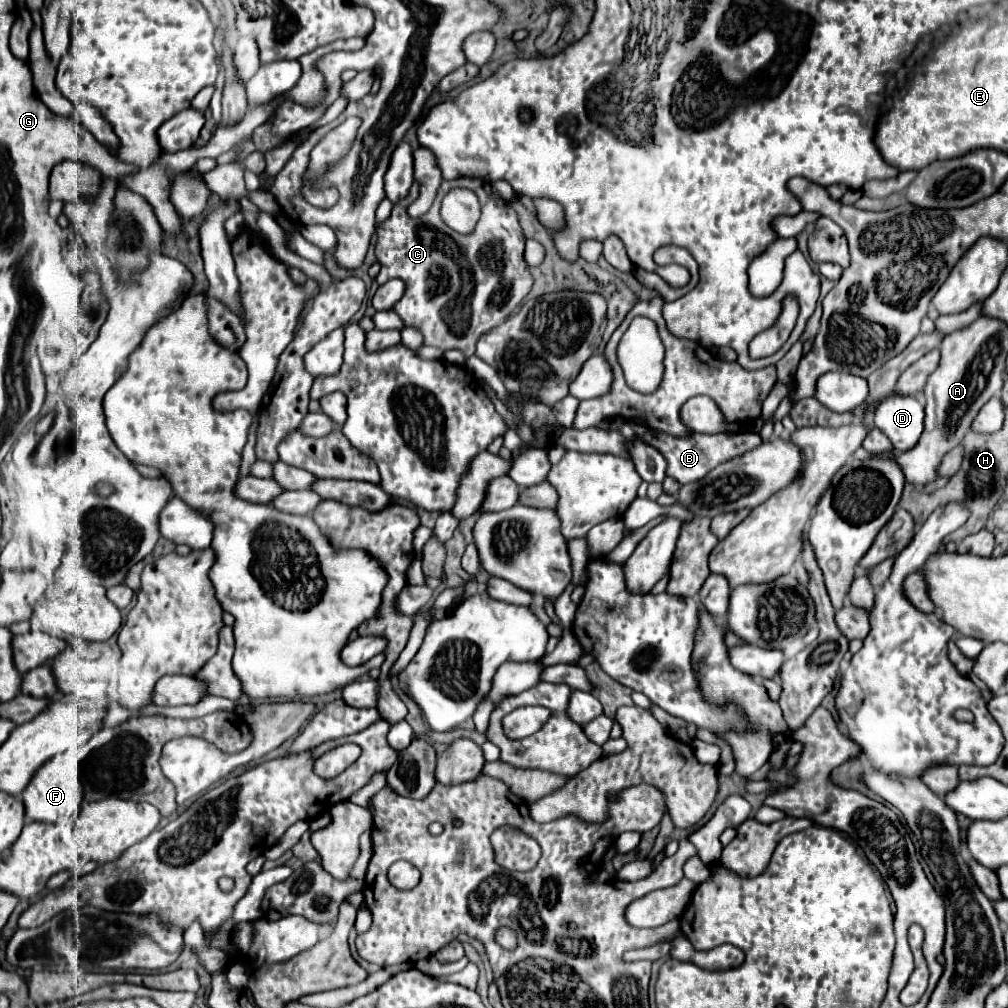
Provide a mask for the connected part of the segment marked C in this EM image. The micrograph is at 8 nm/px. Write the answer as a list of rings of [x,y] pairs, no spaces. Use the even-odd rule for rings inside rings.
[[[481,179],[443,181],[431,209],[411,219],[407,207],[415,199],[417,183],[413,183],[405,199],[393,205],[391,215],[383,223],[377,223],[375,257],[381,263],[377,281],[401,279],[405,283],[405,293],[393,309],[407,327],[421,331],[425,345],[443,351],[459,349],[465,357],[471,357],[479,335],[501,325],[515,313],[533,285],[527,263],[523,261],[525,237],[517,213],[507,201],[495,199]],[[453,187],[471,189],[481,201],[481,219],[469,235],[455,233],[439,217],[441,199]]]

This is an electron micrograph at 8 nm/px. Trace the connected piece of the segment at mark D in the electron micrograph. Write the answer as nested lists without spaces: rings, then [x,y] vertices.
[[[887,397],[875,411],[875,427],[885,431],[897,451],[909,451],[921,437],[923,417],[917,397]]]

